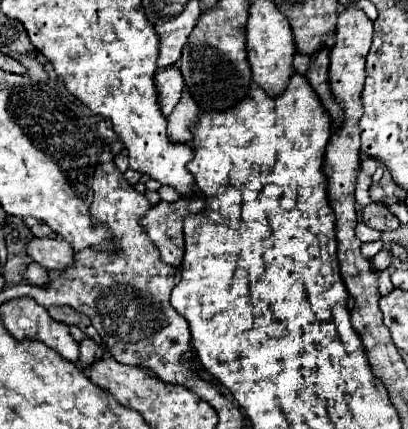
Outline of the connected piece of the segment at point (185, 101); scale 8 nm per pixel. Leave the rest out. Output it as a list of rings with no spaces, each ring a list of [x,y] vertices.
[[[182,91],[182,99],[178,101],[176,109],[168,115],[168,139],[172,143],[190,143],[190,125],[198,115],[198,105],[190,97],[188,91]]]

